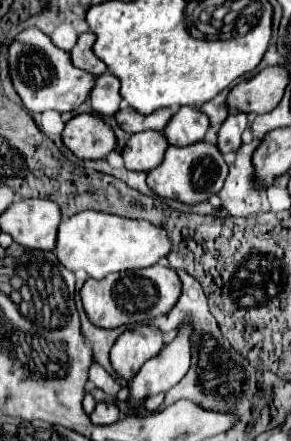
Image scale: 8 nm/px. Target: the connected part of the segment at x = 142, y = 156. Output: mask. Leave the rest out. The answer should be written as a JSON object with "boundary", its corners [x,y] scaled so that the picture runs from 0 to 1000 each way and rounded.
{"boundary":[[[502,295],[447,308],[447,322],[433,327],[419,354],[440,385],[515,390],[550,376],[570,336],[577,317],[564,317],[564,299]]]}

